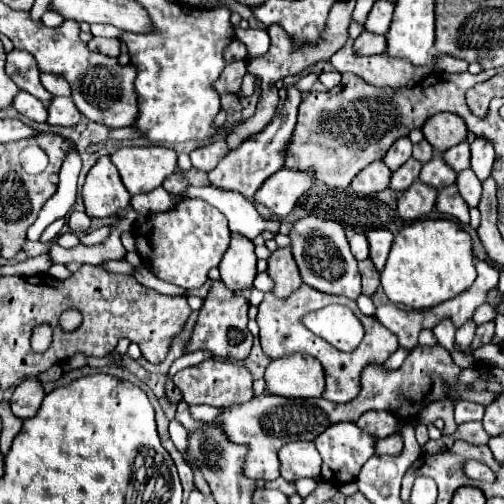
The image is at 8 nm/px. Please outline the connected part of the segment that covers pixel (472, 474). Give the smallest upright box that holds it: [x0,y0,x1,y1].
[464,461,495,482]

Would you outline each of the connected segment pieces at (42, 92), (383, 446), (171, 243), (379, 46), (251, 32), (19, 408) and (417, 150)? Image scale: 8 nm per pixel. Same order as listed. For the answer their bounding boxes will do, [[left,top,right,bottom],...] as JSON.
[[6,49,52,103],[376,432,403,455],[138,197,230,289],[354,31,386,55],[236,27,270,57],[10,381,44,419],[412,141,434,163]]

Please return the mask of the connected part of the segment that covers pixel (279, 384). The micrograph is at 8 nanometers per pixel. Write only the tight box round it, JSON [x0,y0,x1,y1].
[266,353,324,397]

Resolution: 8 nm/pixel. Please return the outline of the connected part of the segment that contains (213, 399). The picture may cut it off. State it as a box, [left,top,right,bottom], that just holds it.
[176,359,252,407]

